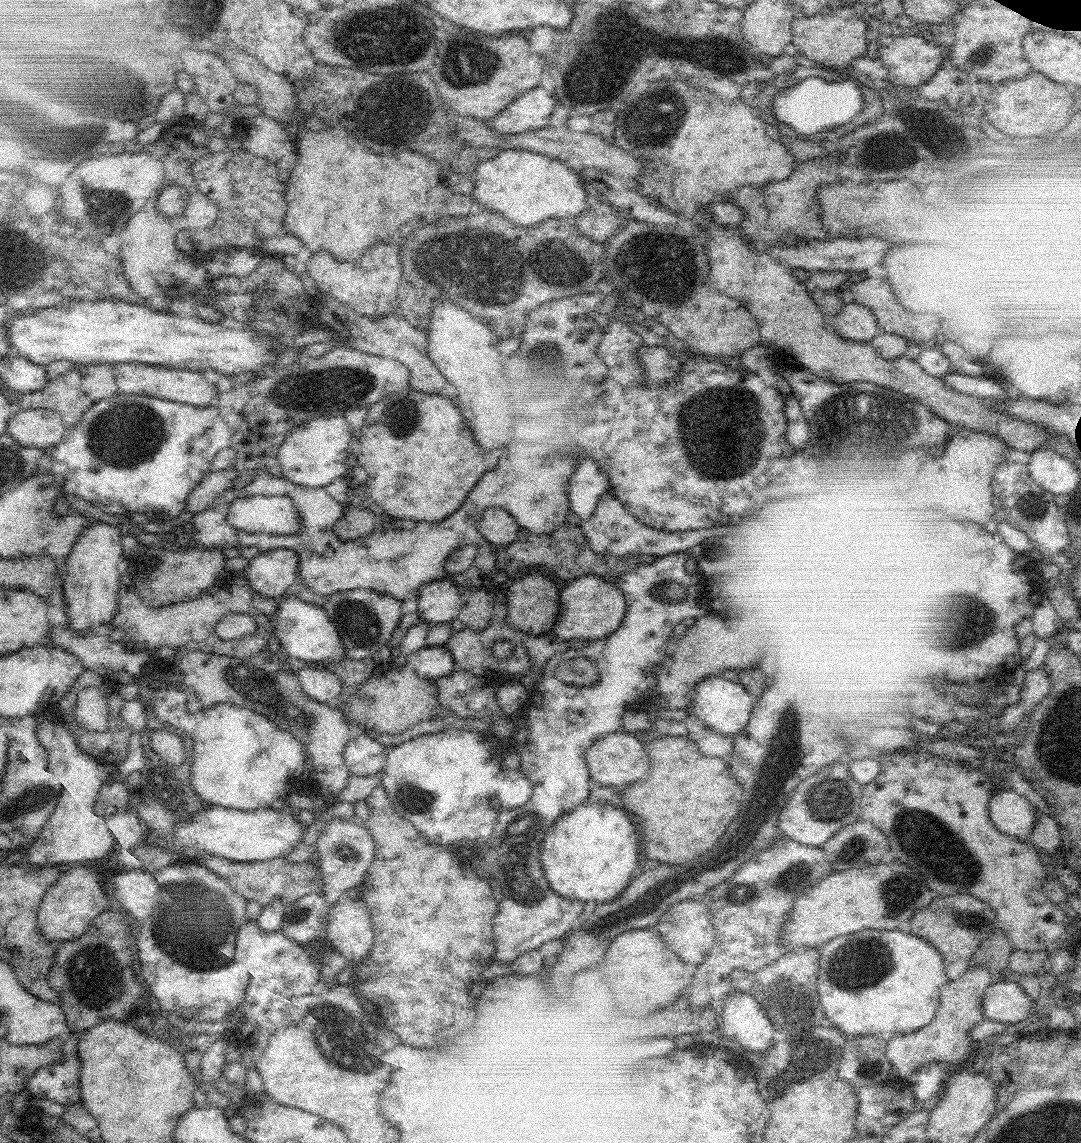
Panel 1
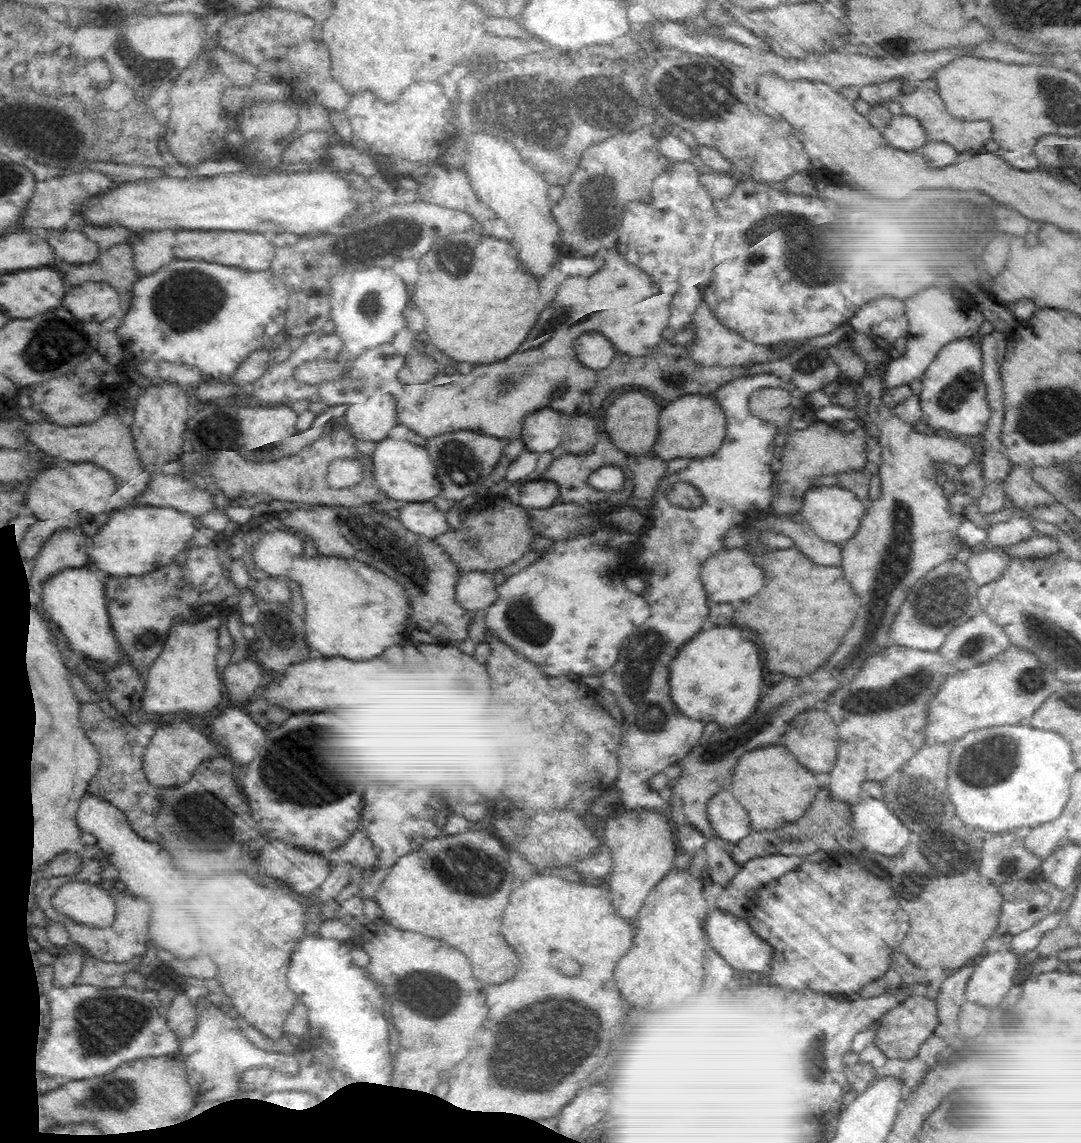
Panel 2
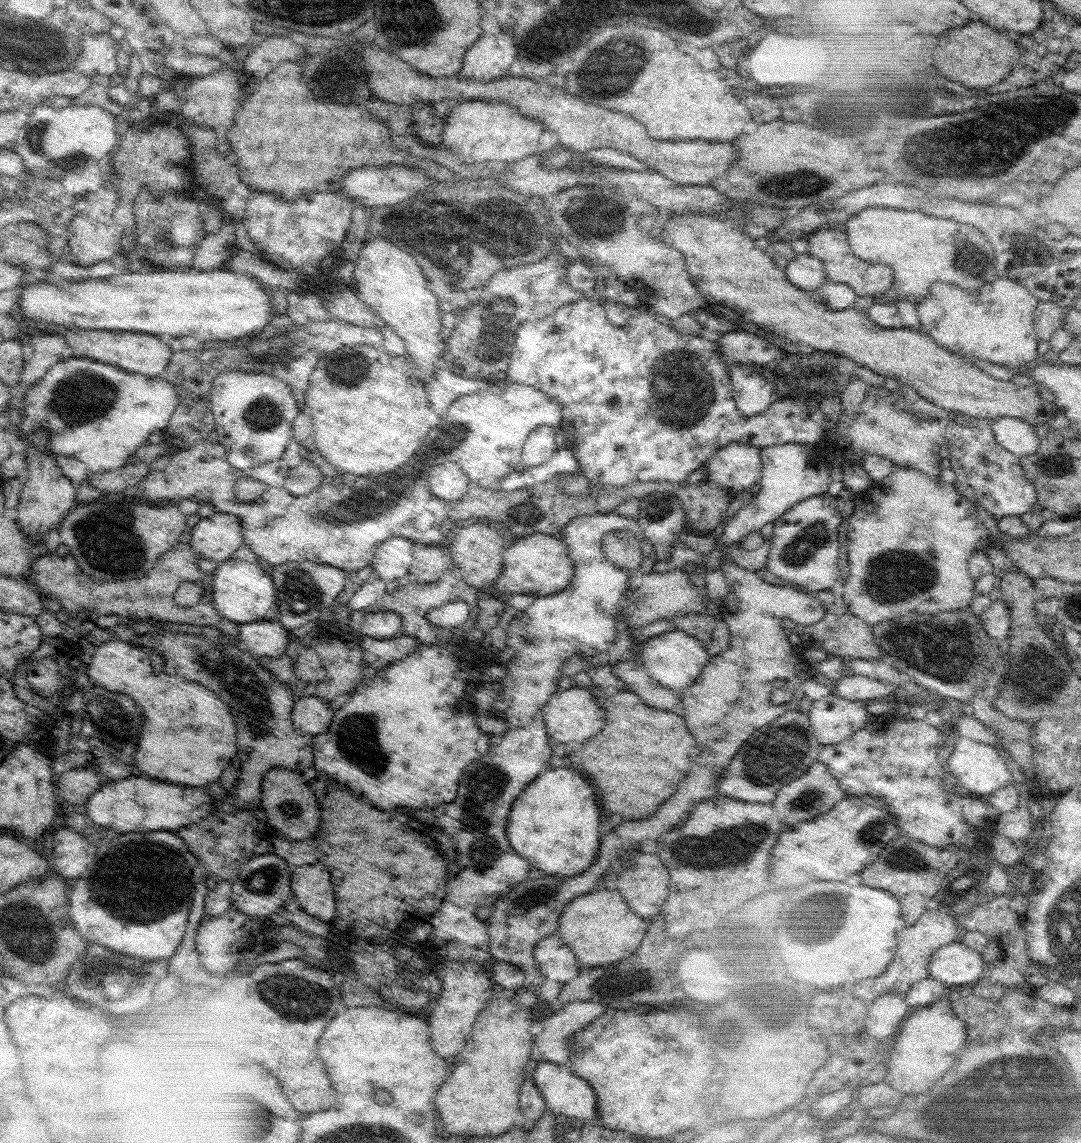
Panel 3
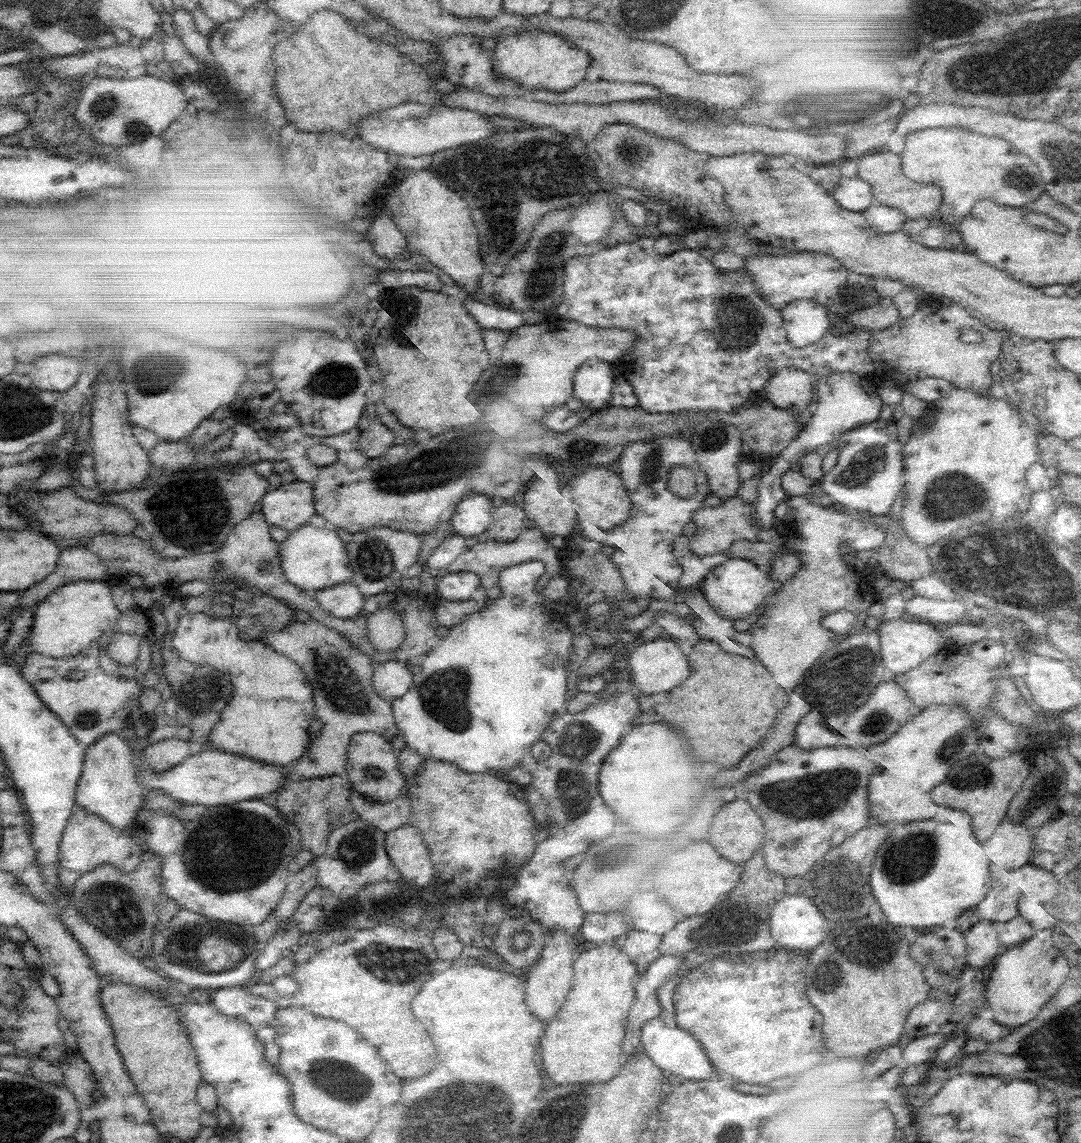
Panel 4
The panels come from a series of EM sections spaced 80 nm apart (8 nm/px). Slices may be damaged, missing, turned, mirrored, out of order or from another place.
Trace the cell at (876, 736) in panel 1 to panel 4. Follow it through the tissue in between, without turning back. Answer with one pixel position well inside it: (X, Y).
(945, 612)

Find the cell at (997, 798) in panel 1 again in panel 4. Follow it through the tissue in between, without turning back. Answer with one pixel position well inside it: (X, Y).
(1056, 689)

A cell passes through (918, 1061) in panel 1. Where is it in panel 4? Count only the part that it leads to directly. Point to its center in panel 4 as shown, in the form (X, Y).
(1010, 847)

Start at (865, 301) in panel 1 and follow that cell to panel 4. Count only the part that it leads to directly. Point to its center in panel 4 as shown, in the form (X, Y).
(883, 171)

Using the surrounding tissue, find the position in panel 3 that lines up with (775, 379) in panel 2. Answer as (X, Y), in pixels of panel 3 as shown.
(626, 524)

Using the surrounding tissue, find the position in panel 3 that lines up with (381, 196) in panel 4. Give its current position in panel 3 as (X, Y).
(336, 250)

